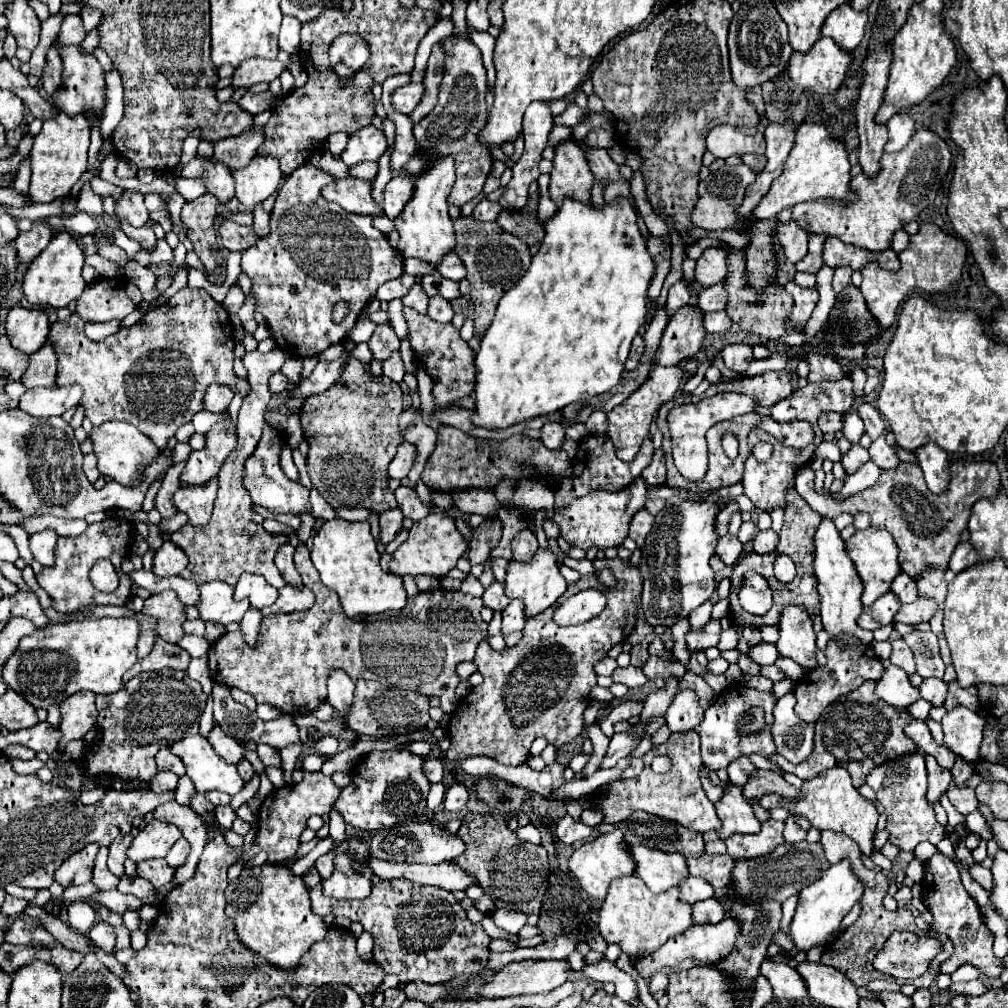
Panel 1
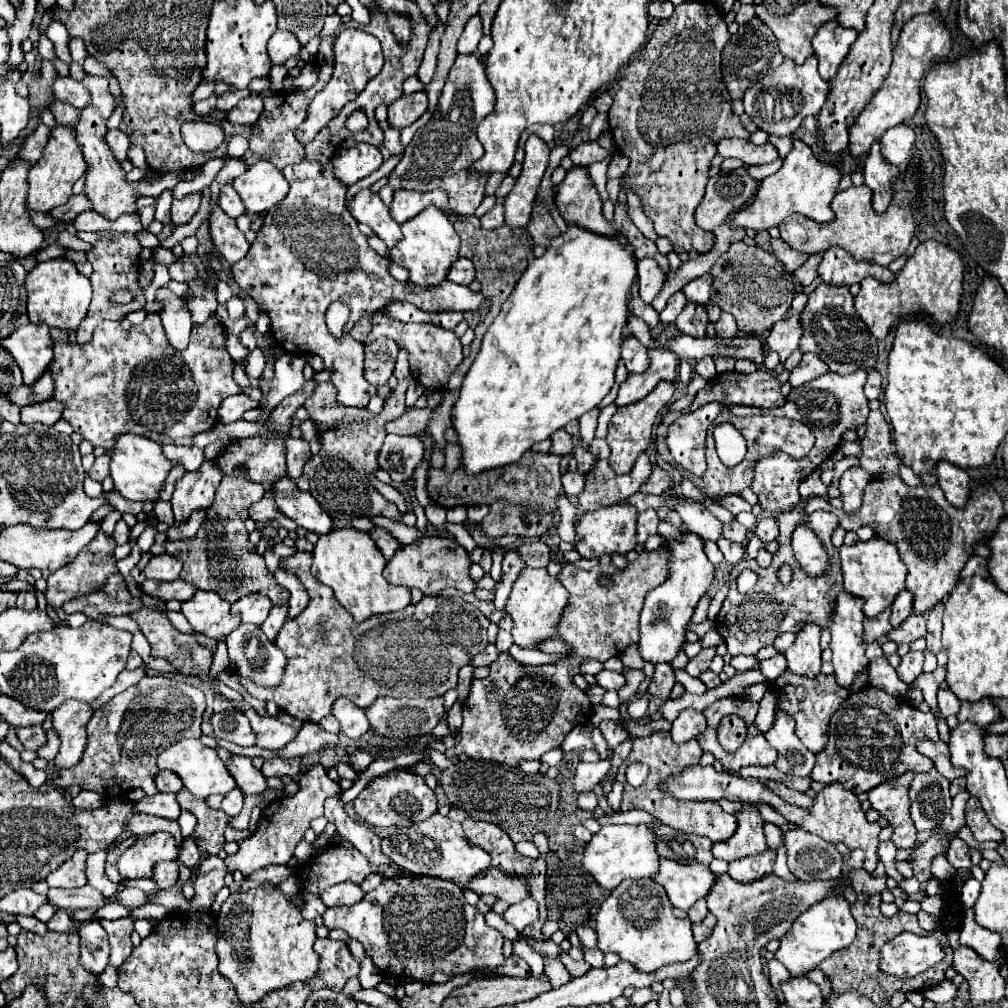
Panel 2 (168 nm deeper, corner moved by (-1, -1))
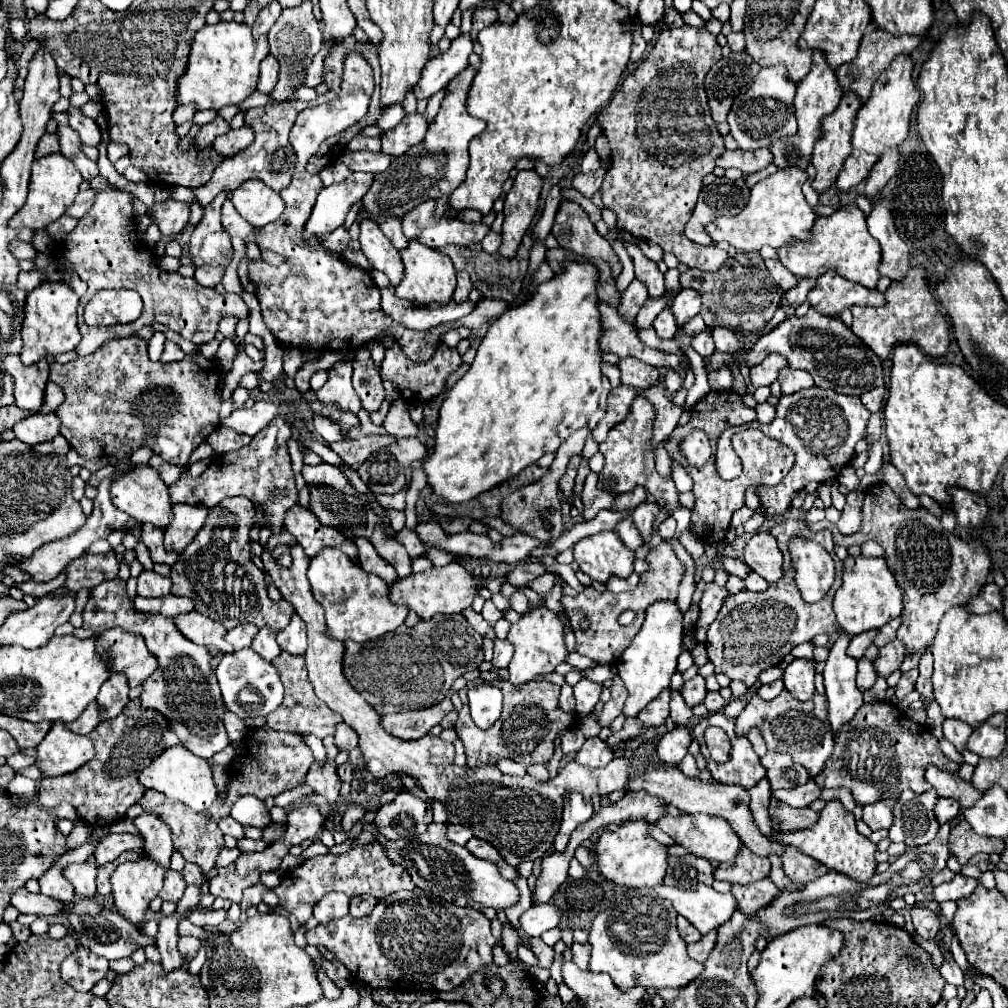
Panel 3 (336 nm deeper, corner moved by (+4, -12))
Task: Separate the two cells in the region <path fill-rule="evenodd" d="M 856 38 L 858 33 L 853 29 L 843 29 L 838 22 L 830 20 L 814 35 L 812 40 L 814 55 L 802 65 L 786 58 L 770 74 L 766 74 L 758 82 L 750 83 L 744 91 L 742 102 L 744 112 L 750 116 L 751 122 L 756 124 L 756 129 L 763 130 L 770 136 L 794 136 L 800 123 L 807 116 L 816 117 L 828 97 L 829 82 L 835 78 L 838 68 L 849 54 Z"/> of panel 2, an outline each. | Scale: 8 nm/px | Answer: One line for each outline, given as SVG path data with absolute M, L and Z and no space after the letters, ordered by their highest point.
M835 20L826 22L818 29L812 40L812 47L818 59L818 73L822 81L833 81L856 38L858 33L853 29L843 29Z
M815 55L810 56L802 65L786 58L770 74L747 86L742 102L744 112L750 116L751 122L756 124L756 129L763 130L770 136L794 136L800 123L807 116L817 116L829 91L830 83L822 81L818 73L818 59Z

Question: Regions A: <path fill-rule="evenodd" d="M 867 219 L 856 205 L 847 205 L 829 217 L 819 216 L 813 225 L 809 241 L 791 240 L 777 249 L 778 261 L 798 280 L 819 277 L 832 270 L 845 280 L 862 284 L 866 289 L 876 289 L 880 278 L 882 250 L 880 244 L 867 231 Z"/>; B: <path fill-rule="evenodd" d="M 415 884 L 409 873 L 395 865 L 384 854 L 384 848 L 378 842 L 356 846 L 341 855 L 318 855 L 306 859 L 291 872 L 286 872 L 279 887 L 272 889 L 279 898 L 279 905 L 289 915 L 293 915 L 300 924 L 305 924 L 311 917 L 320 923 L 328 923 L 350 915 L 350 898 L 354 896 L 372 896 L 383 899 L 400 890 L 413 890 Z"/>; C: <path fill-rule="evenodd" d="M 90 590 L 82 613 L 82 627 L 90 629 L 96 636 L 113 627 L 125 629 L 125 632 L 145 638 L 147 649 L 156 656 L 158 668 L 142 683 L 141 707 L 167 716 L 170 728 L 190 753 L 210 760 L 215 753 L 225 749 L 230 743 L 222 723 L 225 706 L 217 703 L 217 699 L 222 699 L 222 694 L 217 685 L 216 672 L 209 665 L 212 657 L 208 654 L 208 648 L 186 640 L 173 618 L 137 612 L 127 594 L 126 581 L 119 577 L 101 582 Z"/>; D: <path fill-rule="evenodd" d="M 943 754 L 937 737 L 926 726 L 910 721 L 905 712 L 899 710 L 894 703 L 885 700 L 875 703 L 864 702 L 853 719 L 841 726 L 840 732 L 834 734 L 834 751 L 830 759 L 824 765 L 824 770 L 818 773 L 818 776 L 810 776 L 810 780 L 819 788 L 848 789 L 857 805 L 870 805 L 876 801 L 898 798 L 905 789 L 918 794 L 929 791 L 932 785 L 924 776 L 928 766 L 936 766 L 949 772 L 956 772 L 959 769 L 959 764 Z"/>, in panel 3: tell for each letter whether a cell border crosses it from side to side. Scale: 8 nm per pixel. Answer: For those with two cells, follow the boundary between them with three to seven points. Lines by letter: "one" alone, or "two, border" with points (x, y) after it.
A: one
B: two, border (349, 898), (343, 892), (328, 891), (313, 906), (312, 914), (314, 916)
C: one
D: one

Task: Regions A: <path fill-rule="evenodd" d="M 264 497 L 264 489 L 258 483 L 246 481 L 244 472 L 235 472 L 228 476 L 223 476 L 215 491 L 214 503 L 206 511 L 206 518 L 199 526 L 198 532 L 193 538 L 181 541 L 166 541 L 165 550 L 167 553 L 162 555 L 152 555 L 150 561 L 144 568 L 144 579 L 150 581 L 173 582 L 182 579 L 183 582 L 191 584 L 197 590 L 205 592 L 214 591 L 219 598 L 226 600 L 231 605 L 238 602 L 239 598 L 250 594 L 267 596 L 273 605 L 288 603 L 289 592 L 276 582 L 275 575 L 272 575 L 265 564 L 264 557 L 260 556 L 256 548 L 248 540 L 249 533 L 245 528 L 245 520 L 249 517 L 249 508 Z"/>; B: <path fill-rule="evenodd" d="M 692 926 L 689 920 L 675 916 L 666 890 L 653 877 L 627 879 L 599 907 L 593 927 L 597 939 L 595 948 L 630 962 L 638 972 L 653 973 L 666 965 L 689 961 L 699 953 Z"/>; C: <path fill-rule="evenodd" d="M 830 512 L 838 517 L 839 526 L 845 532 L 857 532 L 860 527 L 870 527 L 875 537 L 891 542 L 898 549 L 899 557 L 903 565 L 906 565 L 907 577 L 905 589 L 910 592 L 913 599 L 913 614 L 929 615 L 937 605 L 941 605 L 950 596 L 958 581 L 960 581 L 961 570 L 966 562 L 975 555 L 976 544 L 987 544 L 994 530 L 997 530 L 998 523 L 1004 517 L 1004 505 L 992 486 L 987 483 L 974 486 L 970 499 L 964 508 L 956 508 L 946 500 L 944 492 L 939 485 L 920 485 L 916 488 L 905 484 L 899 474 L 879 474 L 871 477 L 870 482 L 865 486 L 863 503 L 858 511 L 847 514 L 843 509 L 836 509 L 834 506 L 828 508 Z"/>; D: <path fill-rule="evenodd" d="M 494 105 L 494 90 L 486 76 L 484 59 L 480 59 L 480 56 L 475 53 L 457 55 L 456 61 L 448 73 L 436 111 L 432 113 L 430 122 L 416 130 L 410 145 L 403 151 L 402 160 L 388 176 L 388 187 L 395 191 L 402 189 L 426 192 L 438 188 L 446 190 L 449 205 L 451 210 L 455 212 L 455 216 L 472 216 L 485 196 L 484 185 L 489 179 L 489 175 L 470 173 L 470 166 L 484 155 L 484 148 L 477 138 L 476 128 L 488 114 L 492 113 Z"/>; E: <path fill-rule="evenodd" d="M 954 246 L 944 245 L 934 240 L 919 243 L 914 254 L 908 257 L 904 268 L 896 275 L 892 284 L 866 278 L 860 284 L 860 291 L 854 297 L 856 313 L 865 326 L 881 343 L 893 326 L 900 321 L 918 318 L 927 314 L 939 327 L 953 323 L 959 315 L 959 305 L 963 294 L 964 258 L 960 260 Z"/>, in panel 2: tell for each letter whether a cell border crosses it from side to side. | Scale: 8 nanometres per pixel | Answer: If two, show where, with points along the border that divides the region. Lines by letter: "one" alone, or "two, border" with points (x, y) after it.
A: two, border (167, 553), (173, 555), (182, 564), (179, 578)
B: one
C: one
D: one
E: one

